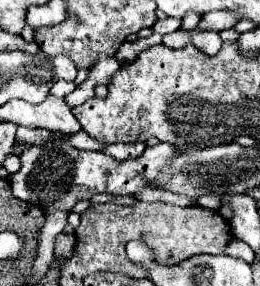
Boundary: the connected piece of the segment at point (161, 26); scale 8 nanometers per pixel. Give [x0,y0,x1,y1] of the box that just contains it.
[152,17,181,35]

